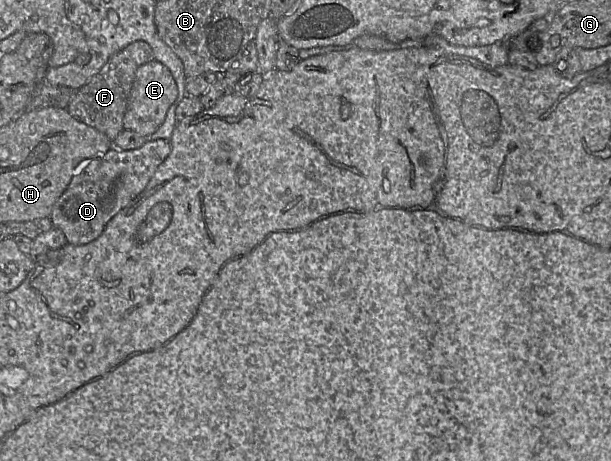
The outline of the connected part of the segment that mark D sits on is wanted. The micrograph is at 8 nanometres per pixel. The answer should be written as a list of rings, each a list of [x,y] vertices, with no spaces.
[[[147,141],[140,148],[121,151],[111,149],[104,155],[87,160],[72,177],[56,201],[50,220],[72,245],[84,245],[98,238],[106,224],[128,206],[147,186],[158,166],[171,151],[169,141]]]

